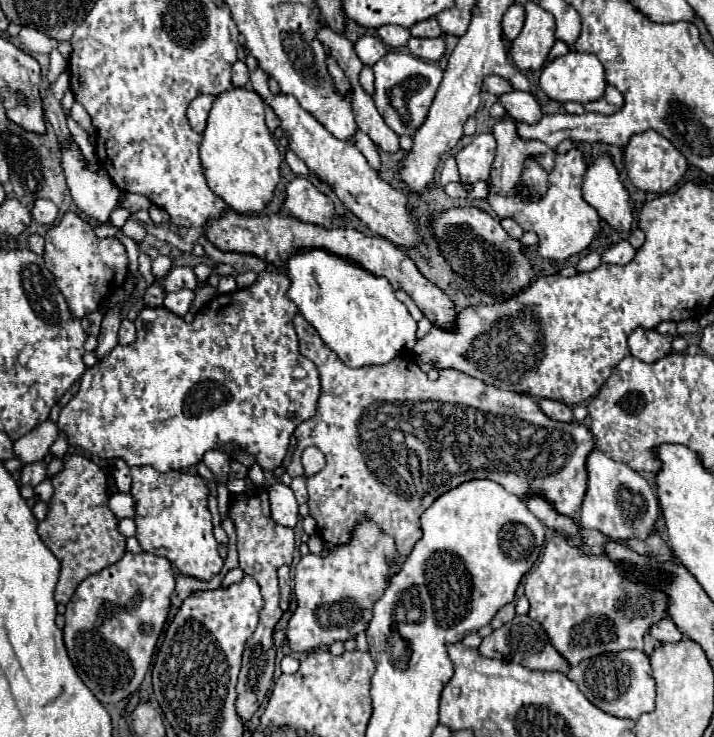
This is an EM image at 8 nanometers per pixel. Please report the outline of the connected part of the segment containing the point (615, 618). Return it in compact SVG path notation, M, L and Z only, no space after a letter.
M577 516L573 522L579 526L581 542L573 546L563 534L553 530L553 536L543 546L539 562L525 574L525 596L531 604L529 616L545 628L551 644L569 660L571 666L603 652L621 652L629 648L643 650L643 636L651 626L669 618L669 596L661 584L671 582L671 574L657 568L653 582L631 580L621 564L607 556L605 546L609 542L623 544L641 556L655 558L657 564L673 562L673 548L669 548L657 532L651 532L645 540L611 540L599 530L583 528Z

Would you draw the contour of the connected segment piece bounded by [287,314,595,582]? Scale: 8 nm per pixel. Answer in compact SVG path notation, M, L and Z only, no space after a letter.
M297 314L295 320L295 330L297 330L297 336L299 336L299 350L305 358L309 358L317 370L319 370L319 380L321 380L321 394L319 394L319 402L317 402L317 412L313 418L305 420L303 424L297 426L295 430L295 438L297 438L297 448L293 452L293 460L291 464L287 466L287 474L291 478L295 476L303 476L303 464L301 464L301 454L305 448L309 446L315 446L319 448L323 454L325 454L325 468L321 472L317 472L315 476L307 478L307 490L309 490L309 514L317 520L317 532L319 536L327 542L327 544L345 544L349 542L353 530L357 524L361 522L377 522L379 530L383 534L389 534L393 540L395 540L395 548L397 548L397 558L389 558L389 576L387 576L387 582L389 578L393 578L393 574L397 574L397 570L401 570L401 562L409 556L409 550L413 550L417 538L421 538L421 522L419 522L419 516L445 492L457 488L461 482L469 482L469 480L477 480L477 478L487 478L487 480L493 480L497 484L501 484L507 492L515 494L517 498L521 500L527 500L527 498L533 498L533 496L541 496L545 498L555 512L559 514L565 514L565 516L575 516L581 508L581 502L583 502L583 496L585 496L585 490L587 490L587 472L585 472L585 458L587 454L595 448L595 440L593 440L593 434L583 426L583 424L575 424L575 422L569 422L569 424L563 424L563 422L555 422L551 418L547 418L541 408L537 406L537 402L527 396L527 394L519 394L519 392L507 392L507 390L499 390L495 386L485 386L481 380L477 378L471 378L467 374L461 374L457 370L445 370L445 380L429 380L427 374L417 366L415 362L415 356L411 352L403 352L397 360L389 362L387 366L369 366L369 368L349 368L345 366L337 354L319 338L319 334L315 332L315 328L301 316Z

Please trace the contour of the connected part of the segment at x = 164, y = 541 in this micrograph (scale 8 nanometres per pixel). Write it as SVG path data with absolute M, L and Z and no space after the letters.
M151 466L131 468L133 486L131 496L135 498L135 524L137 540L145 552L169 558L179 574L197 580L211 580L223 568L223 560L217 552L217 540L213 538L211 514L207 508L209 490L199 474L191 472L157 472Z

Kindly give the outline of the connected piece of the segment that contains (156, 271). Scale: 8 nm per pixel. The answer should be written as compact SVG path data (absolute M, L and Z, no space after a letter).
M159 255L151 264L151 272L156 278L163 278L171 268L171 260L167 256Z

